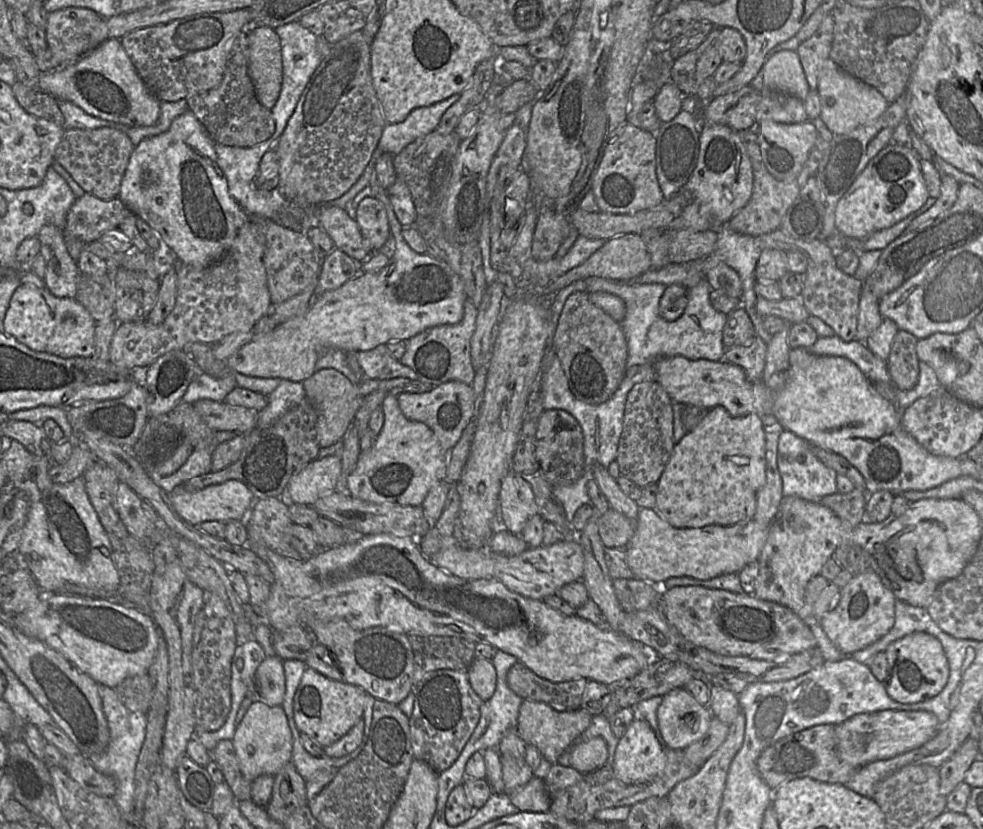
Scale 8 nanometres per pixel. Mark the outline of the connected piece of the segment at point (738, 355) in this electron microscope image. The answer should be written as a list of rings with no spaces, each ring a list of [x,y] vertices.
[[[758,336],[746,345],[725,349],[724,360],[741,367],[748,380],[760,381],[764,373],[767,344]]]

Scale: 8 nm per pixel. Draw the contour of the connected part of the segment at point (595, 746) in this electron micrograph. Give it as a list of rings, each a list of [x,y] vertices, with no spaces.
[[[595,737],[574,747],[570,755],[570,766],[587,774],[602,768],[607,758],[606,742],[601,737]]]

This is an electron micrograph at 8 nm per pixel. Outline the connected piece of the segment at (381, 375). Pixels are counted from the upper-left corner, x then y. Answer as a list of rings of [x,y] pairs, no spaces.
[[[381,344],[372,350],[358,351],[356,354],[367,379],[393,379],[397,377],[418,379],[418,375],[410,367],[391,356],[386,344]]]

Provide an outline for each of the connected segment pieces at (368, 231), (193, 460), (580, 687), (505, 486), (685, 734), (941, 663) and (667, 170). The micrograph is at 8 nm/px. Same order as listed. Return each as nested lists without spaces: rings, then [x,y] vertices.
[[[375,197],[363,199],[356,209],[356,222],[364,241],[373,253],[379,252],[391,235],[383,203]]]
[[[216,431],[211,443],[204,448],[195,448],[185,463],[174,473],[161,476],[154,472],[154,465],[149,472],[154,482],[167,494],[176,487],[183,486],[190,479],[212,471],[212,454],[222,442],[231,440],[238,435],[235,431]]]
[[[520,661],[508,670],[506,679],[508,687],[523,700],[546,703],[559,712],[580,708],[588,681],[578,678],[566,682],[551,682],[537,675]]]
[[[513,469],[503,478],[499,504],[504,529],[514,535],[520,535],[528,519],[538,514],[530,484]]]
[[[677,688],[663,696],[657,709],[660,733],[671,749],[683,750],[707,731],[712,714],[685,688]]]
[[[925,632],[908,634],[892,643],[885,650],[888,660],[888,695],[902,704],[929,700],[939,694],[949,678],[949,664],[941,642]]]
[[[684,108],[670,121],[662,122],[656,137],[656,174],[664,200],[672,198],[690,178],[699,155],[700,123]]]

